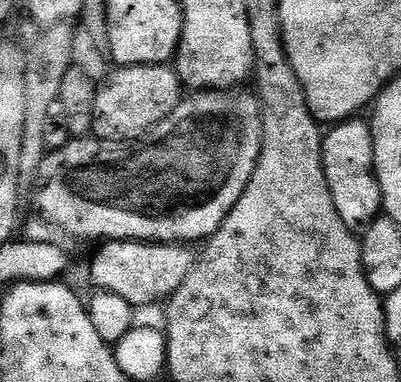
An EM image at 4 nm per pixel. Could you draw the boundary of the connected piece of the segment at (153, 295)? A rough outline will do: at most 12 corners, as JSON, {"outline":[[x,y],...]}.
{"outline":[[105,241],[88,274],[135,308],[190,276],[191,249]]}

